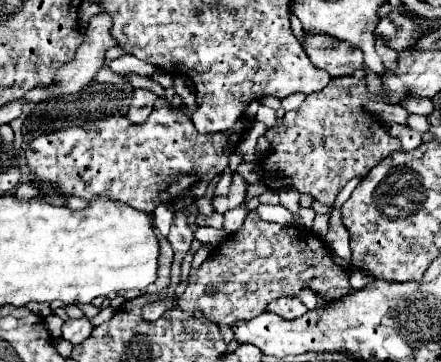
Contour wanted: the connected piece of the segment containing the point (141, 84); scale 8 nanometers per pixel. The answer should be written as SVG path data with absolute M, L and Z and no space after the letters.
M125 72L121 75L129 80L130 84L134 89L146 88L152 90L159 97L165 96L165 89L148 77L140 76L133 72Z

